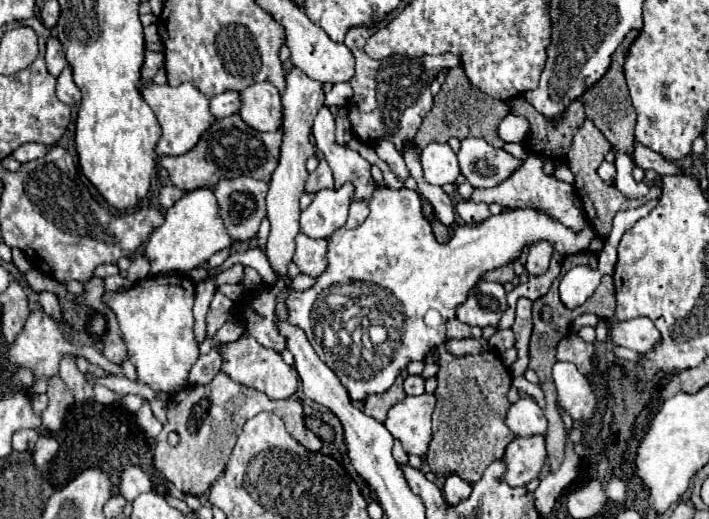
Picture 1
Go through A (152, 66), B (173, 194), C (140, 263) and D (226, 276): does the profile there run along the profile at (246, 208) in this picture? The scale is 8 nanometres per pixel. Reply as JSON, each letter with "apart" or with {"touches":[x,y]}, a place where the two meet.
{"A":"apart","B":"apart","C":"apart","D":"apart"}

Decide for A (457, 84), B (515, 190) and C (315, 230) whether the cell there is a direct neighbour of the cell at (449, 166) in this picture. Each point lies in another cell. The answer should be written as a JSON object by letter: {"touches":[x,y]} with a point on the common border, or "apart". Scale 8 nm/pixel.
{"A":{"touches":[432,142]},"B":"apart","C":"apart"}

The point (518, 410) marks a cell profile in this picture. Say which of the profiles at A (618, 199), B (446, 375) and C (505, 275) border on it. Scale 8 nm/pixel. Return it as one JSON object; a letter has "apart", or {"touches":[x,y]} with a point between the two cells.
{"A":"apart","B":{"touches":[507,424]},"C":"apart"}

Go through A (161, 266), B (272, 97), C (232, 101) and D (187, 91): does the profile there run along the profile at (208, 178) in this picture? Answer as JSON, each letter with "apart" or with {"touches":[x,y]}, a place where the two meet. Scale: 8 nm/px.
{"A":{"touches":[199,188]},"B":{"touches":[255,128]},"C":{"touches":[226,116]},"D":{"touches":[193,145]}}

